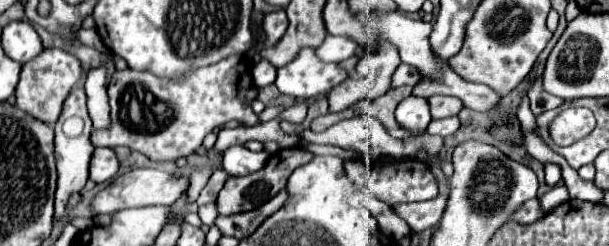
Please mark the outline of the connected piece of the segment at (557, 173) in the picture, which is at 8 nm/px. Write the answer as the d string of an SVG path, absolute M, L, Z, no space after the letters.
M544 164L544 172L546 172L546 184L548 186L556 186L562 180L562 168L558 164Z

